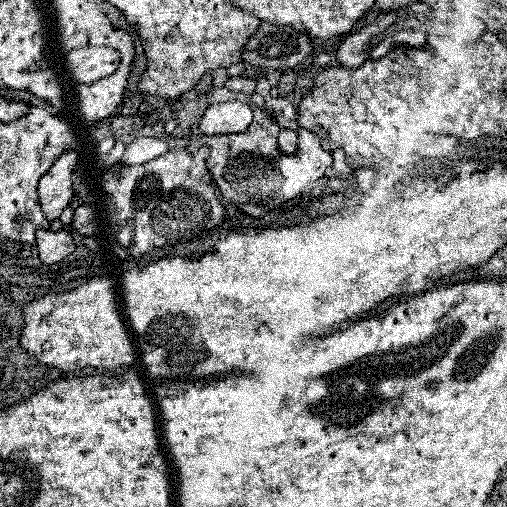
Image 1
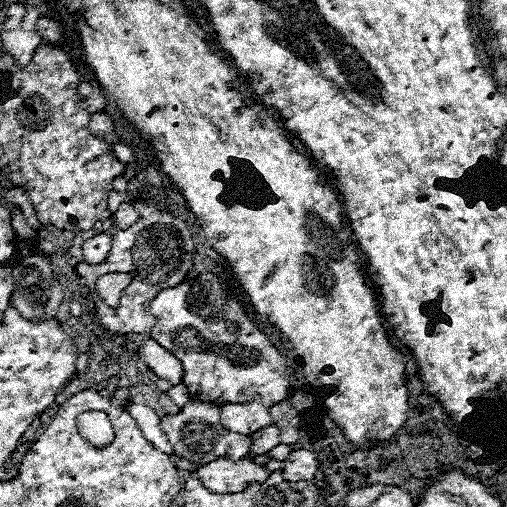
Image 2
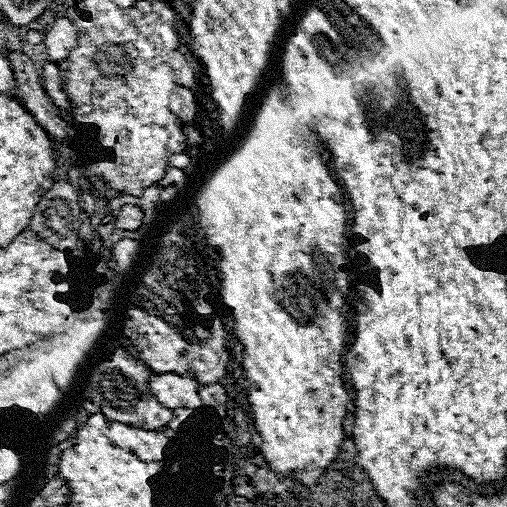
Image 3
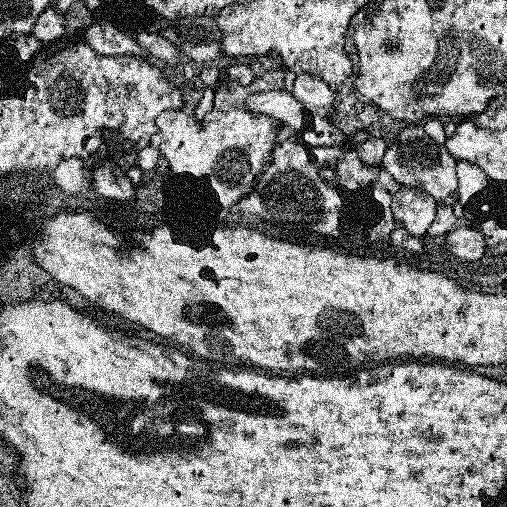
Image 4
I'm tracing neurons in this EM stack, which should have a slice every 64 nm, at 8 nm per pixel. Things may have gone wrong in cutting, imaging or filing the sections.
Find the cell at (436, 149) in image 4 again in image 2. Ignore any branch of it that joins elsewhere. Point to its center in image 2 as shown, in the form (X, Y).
(197, 433)

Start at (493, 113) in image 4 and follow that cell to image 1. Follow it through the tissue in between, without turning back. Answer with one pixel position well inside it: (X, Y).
(1, 110)

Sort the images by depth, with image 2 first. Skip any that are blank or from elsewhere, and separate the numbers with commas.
2, 3, 1, 4

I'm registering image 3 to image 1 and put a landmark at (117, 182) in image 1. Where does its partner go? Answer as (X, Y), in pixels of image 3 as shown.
(138, 330)

